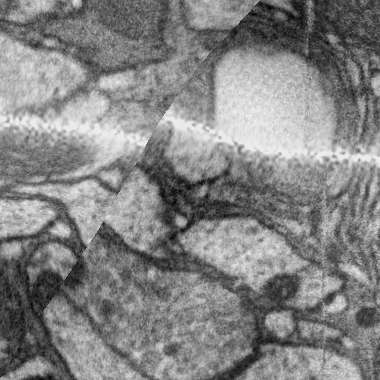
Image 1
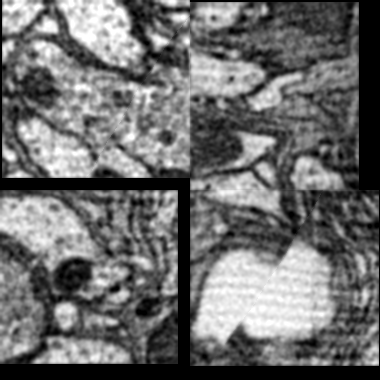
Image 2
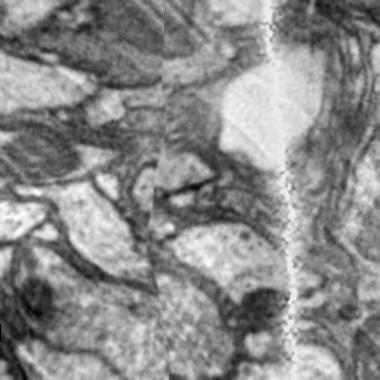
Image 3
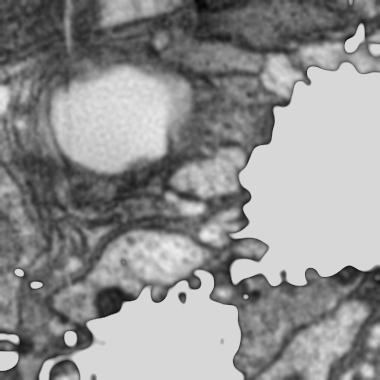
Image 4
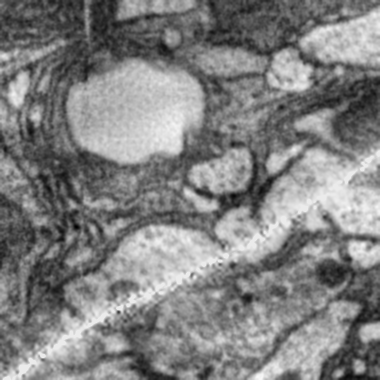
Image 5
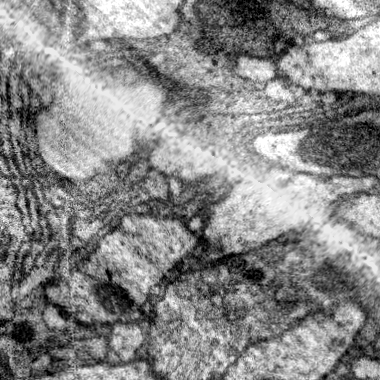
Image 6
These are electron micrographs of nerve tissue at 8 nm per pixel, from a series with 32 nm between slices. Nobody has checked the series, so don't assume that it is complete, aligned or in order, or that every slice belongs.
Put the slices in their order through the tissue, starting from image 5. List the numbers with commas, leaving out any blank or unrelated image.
5, 4, 3, 2, 1, 6

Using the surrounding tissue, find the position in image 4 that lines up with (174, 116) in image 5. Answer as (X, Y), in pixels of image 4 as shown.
(157, 120)

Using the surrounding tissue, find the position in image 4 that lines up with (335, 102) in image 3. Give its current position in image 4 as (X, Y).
(41, 137)

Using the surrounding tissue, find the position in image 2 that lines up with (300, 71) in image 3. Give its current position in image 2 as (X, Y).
(308, 272)

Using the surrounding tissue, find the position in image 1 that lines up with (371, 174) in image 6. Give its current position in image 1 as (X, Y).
(22, 180)

